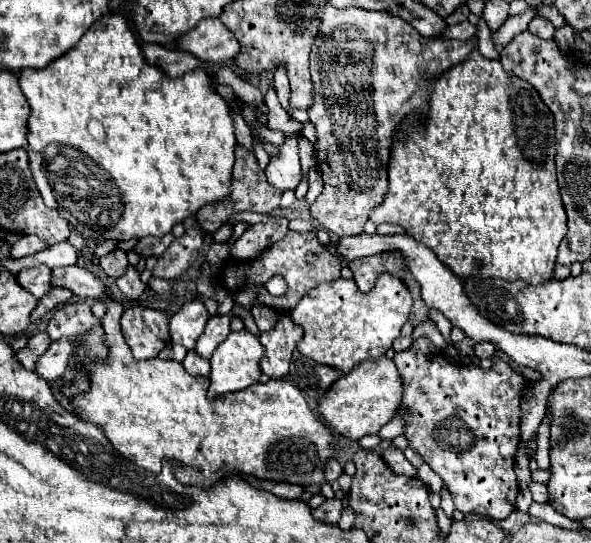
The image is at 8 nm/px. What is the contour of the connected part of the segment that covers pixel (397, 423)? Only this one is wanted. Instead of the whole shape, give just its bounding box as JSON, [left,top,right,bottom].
[379,414,403,440]

